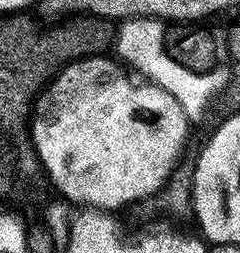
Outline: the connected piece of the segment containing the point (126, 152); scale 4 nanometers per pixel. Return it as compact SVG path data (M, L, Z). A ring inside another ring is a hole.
M106 54L88 55L85 59L77 59L73 63L68 63L50 83L40 90L30 118L31 144L34 145L35 152L39 154L39 161L45 175L51 178L52 185L64 195L62 198L68 204L79 203L75 205L115 213L120 210L118 207L127 207L130 203L139 203L142 199L149 198L150 195L158 196L162 192L168 181L176 174L175 166L178 165L179 158L182 157L183 150L187 147L187 134L190 133L191 127L187 124L190 123L189 116L185 113L185 109L178 104L176 97L171 96L165 89L155 83L140 81L138 78L135 78L136 80L130 79L122 71L124 68L114 58L111 58L112 60L107 58L111 57Z

